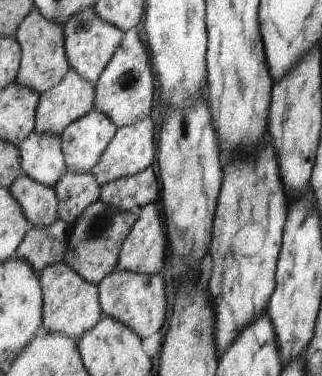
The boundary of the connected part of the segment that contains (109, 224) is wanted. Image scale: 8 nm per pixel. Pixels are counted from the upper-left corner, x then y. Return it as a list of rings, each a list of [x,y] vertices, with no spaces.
[[[101,201],[92,204],[70,229],[66,263],[86,281],[100,285],[104,278],[118,269],[124,242],[128,240],[128,236],[132,233],[139,217],[139,212],[118,211]]]

